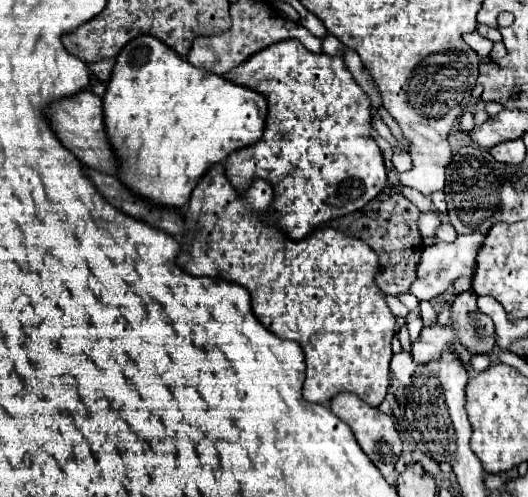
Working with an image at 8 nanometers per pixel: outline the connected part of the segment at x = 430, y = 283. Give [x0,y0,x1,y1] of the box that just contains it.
[411,233,485,301]

